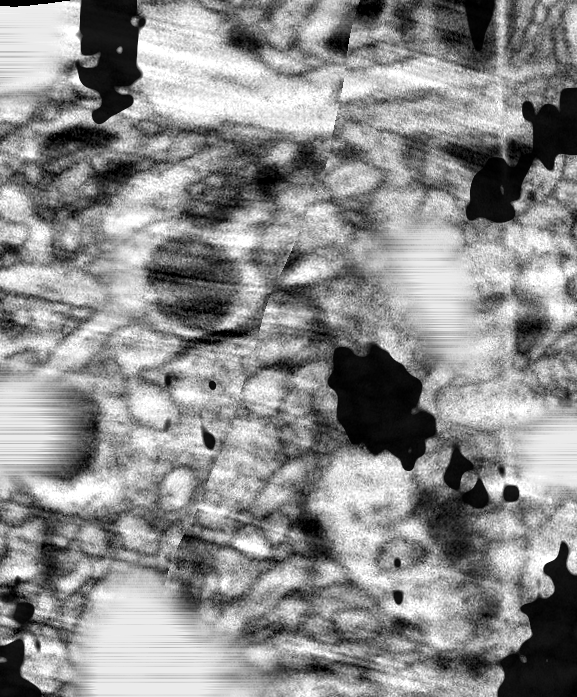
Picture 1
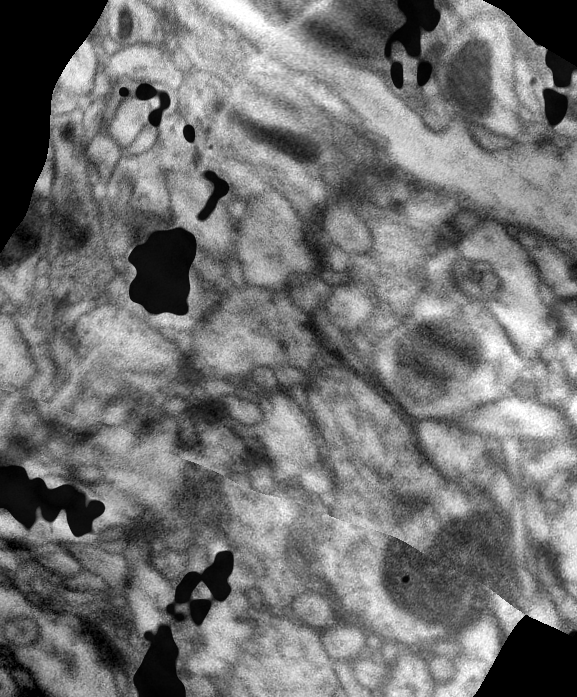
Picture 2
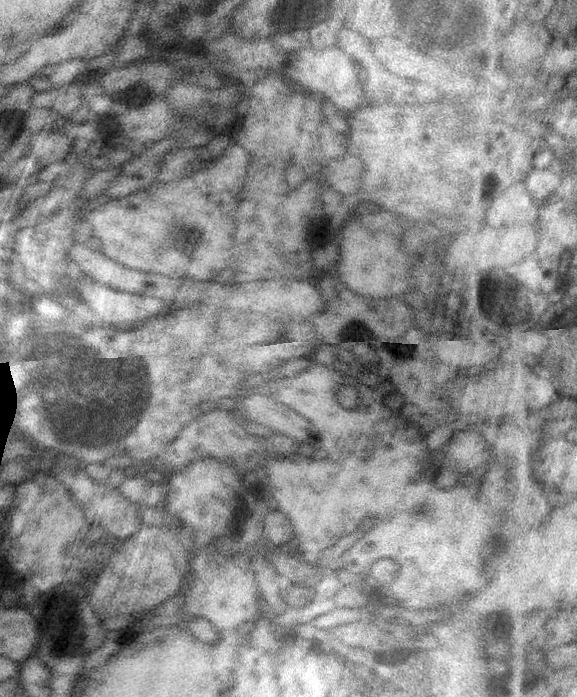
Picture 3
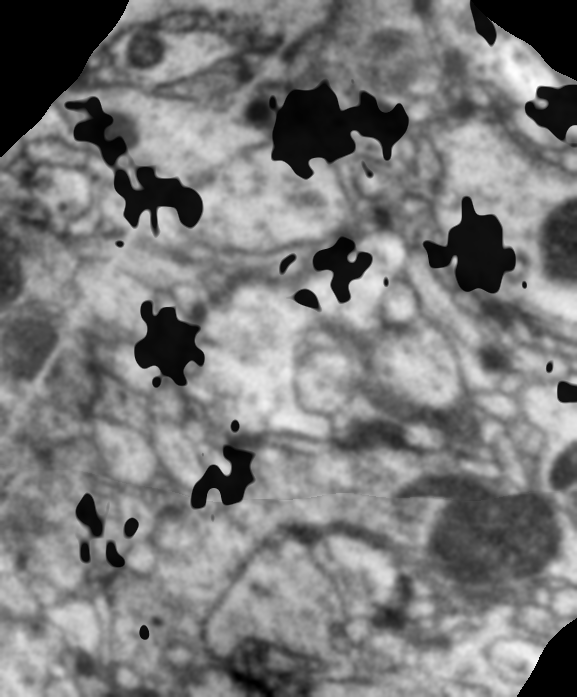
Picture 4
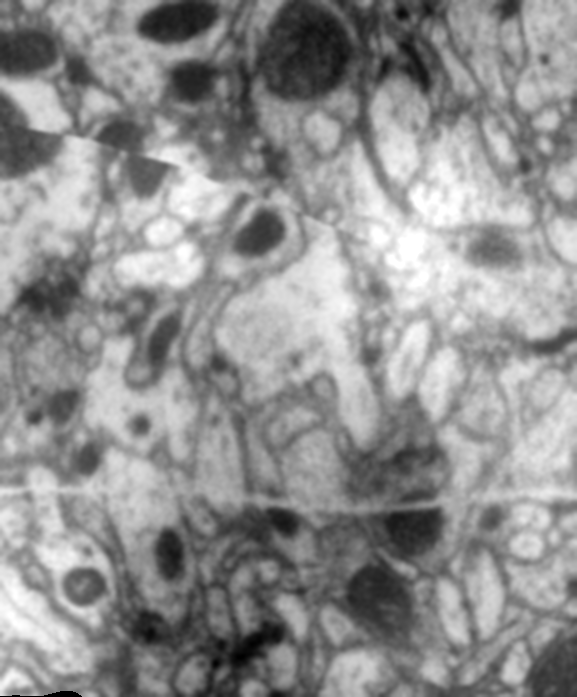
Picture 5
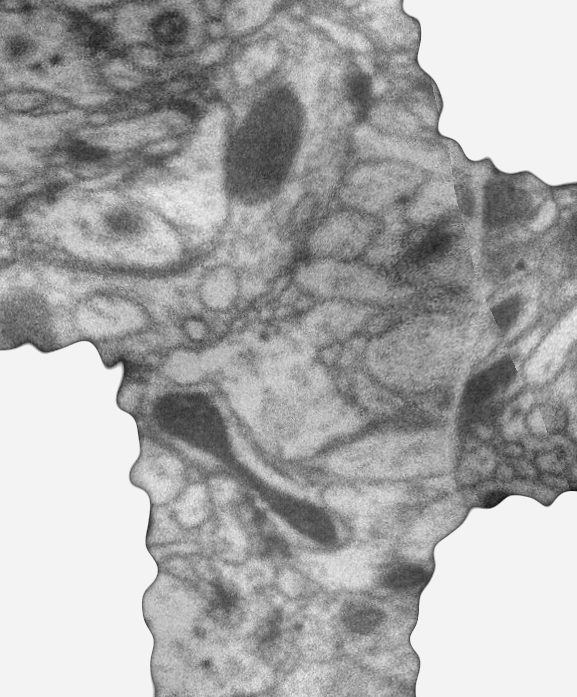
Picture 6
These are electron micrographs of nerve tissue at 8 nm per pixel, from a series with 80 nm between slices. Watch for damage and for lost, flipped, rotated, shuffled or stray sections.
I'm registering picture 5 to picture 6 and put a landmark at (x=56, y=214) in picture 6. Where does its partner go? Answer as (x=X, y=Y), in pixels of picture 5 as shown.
(x=405, y=83)

